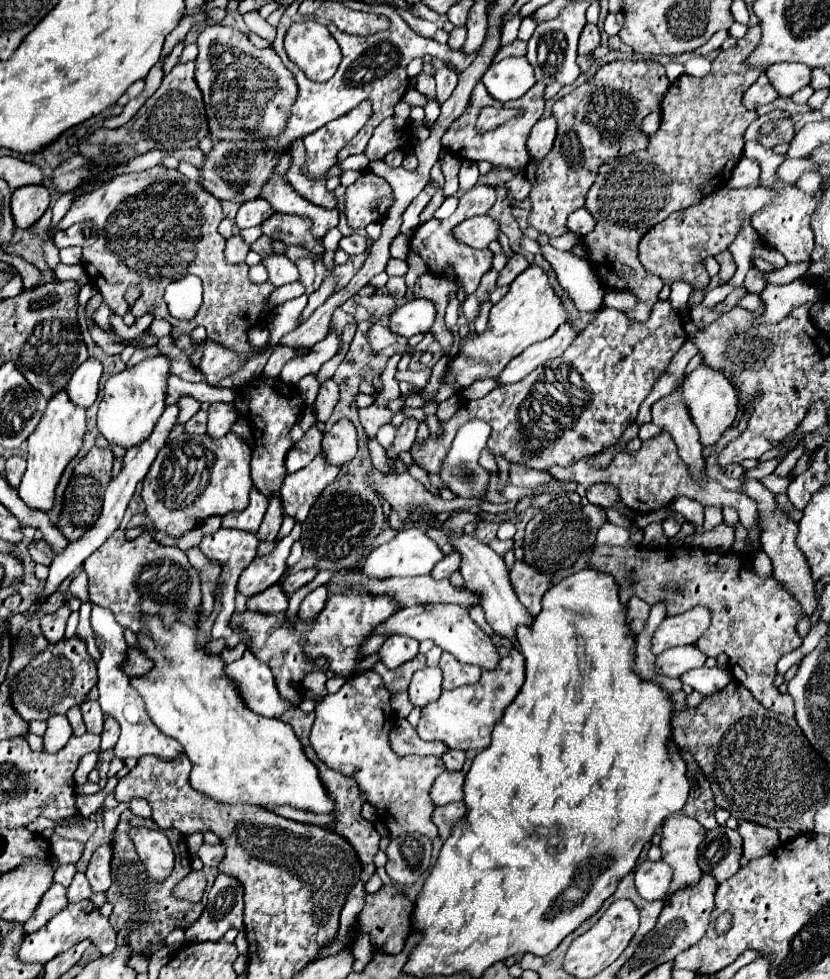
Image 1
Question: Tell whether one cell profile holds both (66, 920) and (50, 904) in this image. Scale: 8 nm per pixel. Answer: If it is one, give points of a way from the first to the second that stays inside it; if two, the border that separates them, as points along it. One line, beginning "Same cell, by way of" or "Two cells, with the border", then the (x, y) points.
Two cells, with the border (25, 935), (30, 935), (40, 930), (44, 924), (47, 924), (69, 903)

